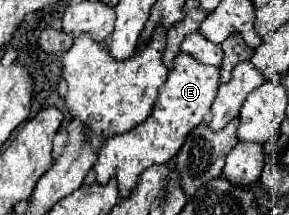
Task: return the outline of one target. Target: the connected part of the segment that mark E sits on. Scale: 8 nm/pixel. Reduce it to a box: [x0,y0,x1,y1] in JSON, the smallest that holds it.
[95,53,219,199]

